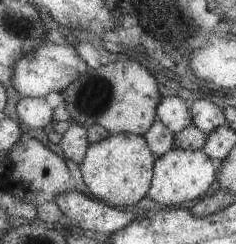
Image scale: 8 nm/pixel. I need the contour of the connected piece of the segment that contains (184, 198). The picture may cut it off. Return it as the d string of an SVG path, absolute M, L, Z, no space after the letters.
M193 125L176 135L175 147L171 152L157 160L153 188L149 197L166 206L180 206L206 197L210 188L219 180L217 160L203 151L209 142L209 134Z

